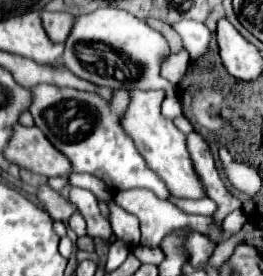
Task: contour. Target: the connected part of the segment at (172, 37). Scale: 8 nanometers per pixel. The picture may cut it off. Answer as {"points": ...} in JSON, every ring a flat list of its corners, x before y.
{"points":[[149,18,149,24,151,24,155,30,161,30,161,32,165,34,165,38,167,38,167,42,169,42,172,52,177,53,184,49,180,36,171,28,171,26,169,26,169,24,159,22,159,20,151,20,151,18]]}

